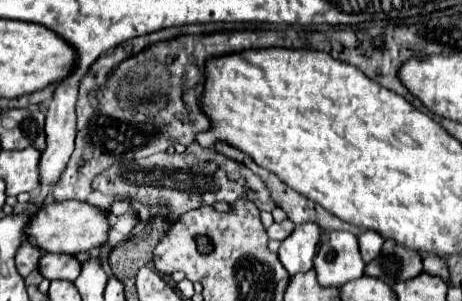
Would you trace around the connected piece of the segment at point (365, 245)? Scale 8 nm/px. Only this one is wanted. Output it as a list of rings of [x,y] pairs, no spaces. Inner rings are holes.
[[[366,230],[366,232],[358,234],[358,246],[360,246],[360,254],[364,256],[364,262],[374,260],[378,256],[382,244],[384,244],[384,238],[380,234],[376,234],[376,232]]]

